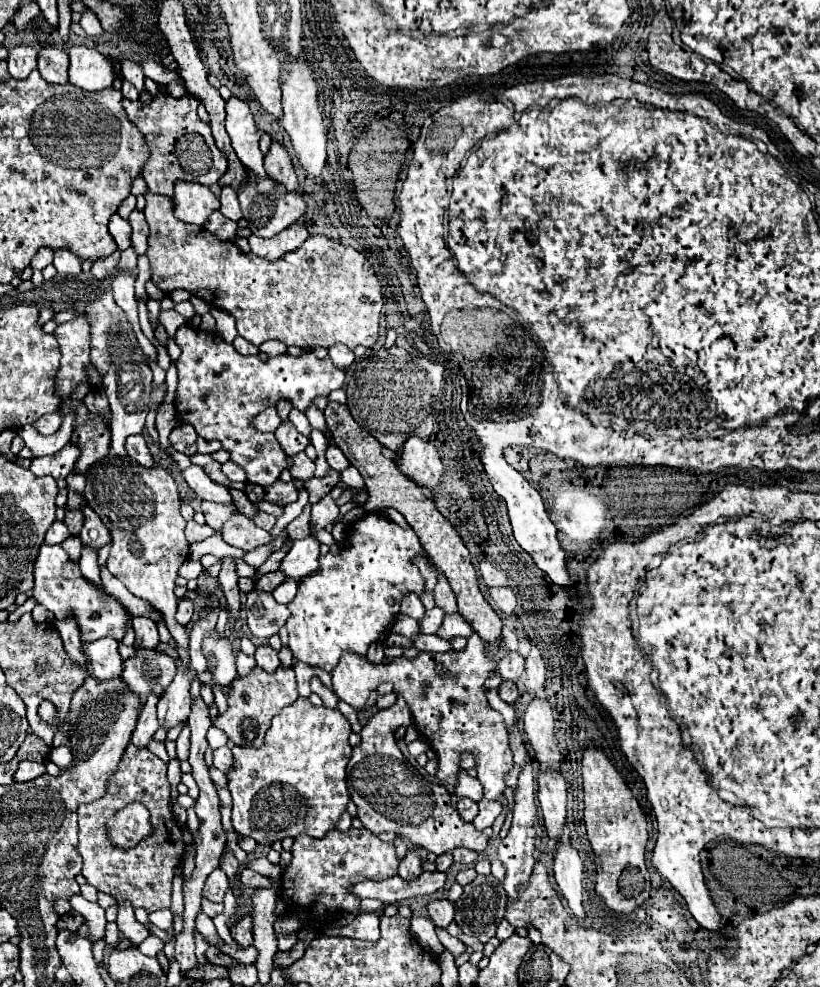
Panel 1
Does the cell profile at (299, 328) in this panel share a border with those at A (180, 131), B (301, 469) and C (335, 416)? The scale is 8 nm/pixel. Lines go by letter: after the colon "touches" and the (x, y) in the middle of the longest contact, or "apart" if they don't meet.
A: touches (159, 194)
B: apart
C: apart

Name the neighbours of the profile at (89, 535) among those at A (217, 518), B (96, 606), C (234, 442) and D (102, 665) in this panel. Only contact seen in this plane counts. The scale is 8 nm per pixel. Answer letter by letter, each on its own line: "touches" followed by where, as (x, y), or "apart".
A: apart
B: apart
C: apart
D: apart

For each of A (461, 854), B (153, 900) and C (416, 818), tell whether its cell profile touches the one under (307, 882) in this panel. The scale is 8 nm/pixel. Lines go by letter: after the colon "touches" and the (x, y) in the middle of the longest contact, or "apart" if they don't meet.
A: apart
B: apart
C: touches (369, 830)

